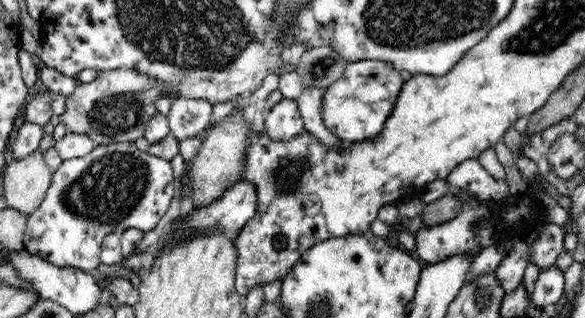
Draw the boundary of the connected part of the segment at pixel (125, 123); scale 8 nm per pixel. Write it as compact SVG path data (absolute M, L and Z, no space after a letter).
M121 68L121 70L101 71L99 77L89 84L80 83L70 94L66 103L66 112L60 115L60 123L67 127L67 132L85 134L92 138L95 144L109 144L110 142L133 143L137 138L144 136L147 124L151 118L158 114L155 102L161 98L171 98L166 84L160 80L154 80L147 74Z

